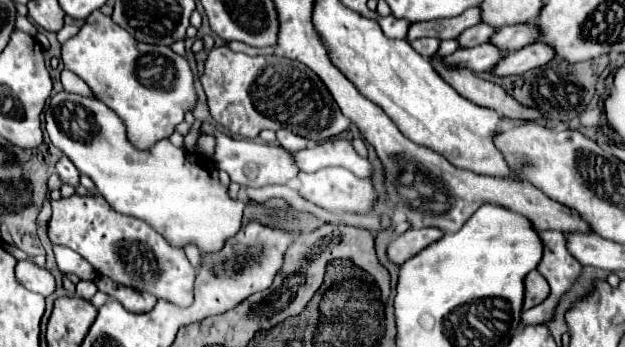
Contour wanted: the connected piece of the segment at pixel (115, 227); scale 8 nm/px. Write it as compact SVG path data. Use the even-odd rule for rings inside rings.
M75 193L67 199L51 199L51 209L53 213L47 235L53 245L65 245L77 251L99 275L113 279L117 285L149 293L179 307L193 303L195 269L187 261L183 249L171 247L145 221L115 213L99 193Z

